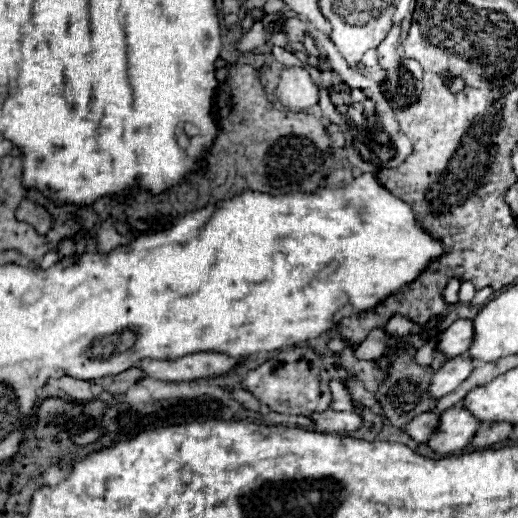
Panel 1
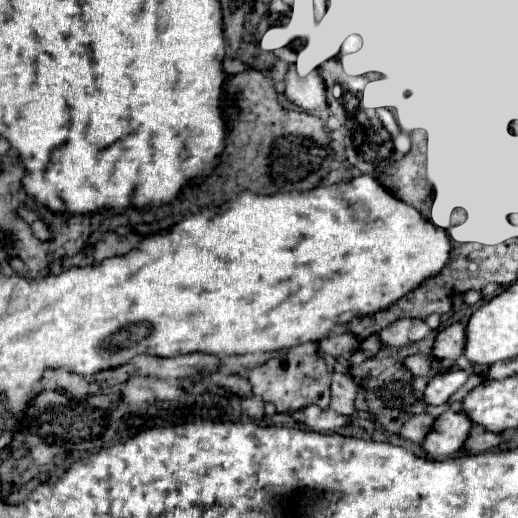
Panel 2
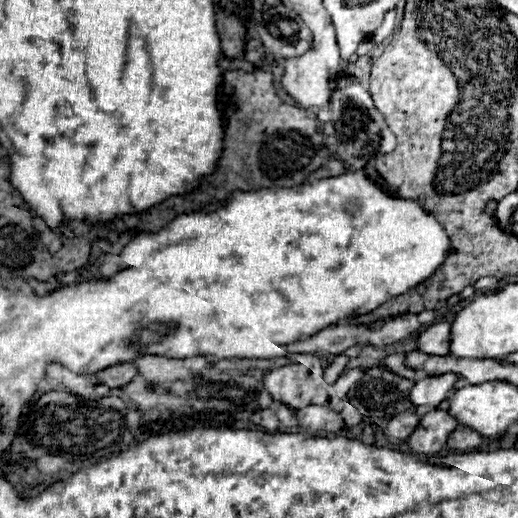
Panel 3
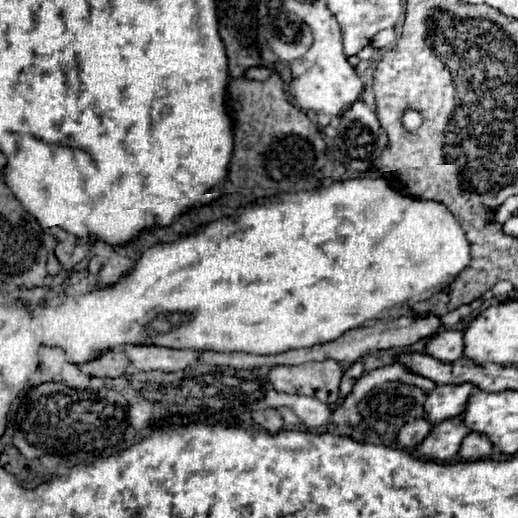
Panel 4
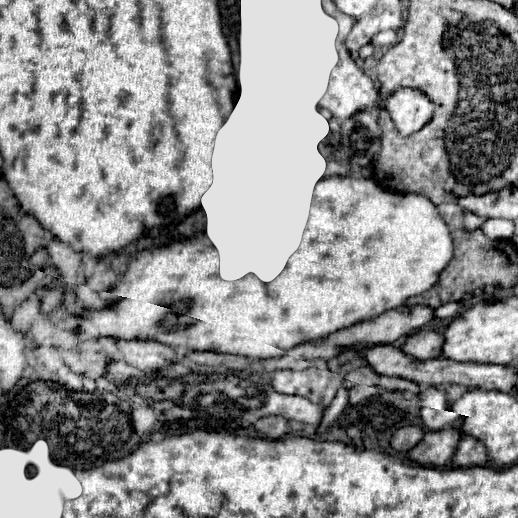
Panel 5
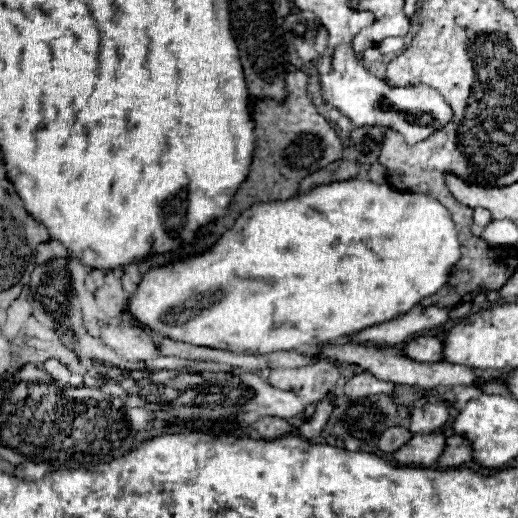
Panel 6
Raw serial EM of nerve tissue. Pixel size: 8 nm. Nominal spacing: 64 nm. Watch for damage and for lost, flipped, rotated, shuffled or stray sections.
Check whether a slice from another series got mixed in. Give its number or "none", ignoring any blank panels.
none

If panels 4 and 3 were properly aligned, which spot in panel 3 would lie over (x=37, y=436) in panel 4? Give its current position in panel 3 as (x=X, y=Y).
(x=37, y=440)

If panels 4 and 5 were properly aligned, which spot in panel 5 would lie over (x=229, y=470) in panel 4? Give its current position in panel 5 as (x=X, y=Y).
(x=227, y=473)

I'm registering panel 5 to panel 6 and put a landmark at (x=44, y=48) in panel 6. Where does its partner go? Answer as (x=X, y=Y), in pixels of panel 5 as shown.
(x=37, y=45)

